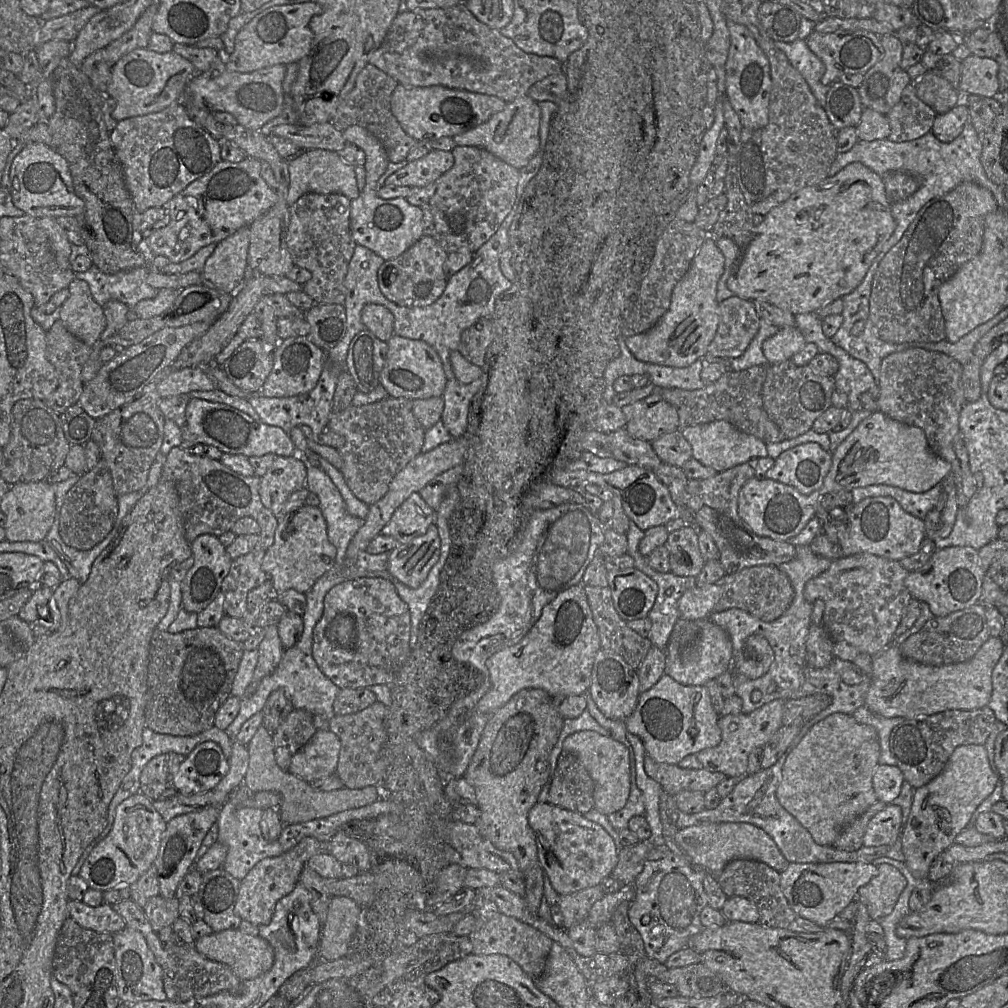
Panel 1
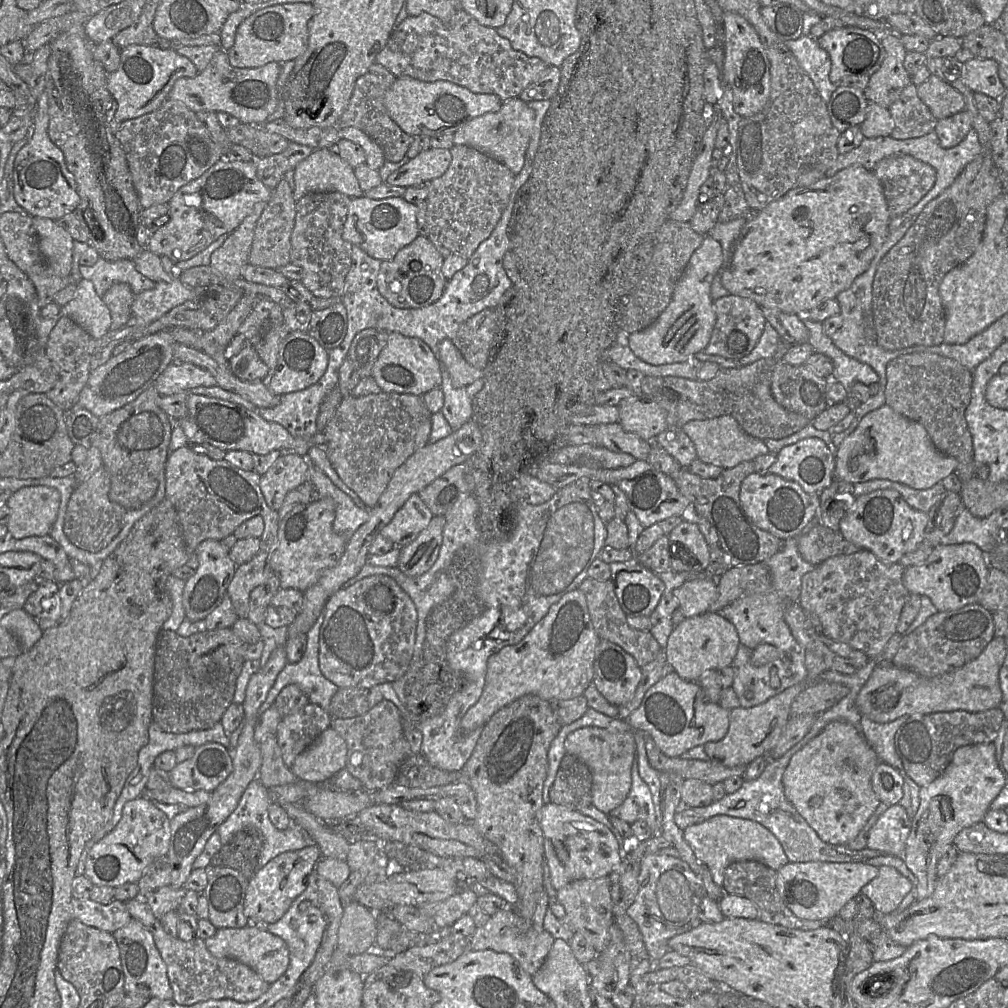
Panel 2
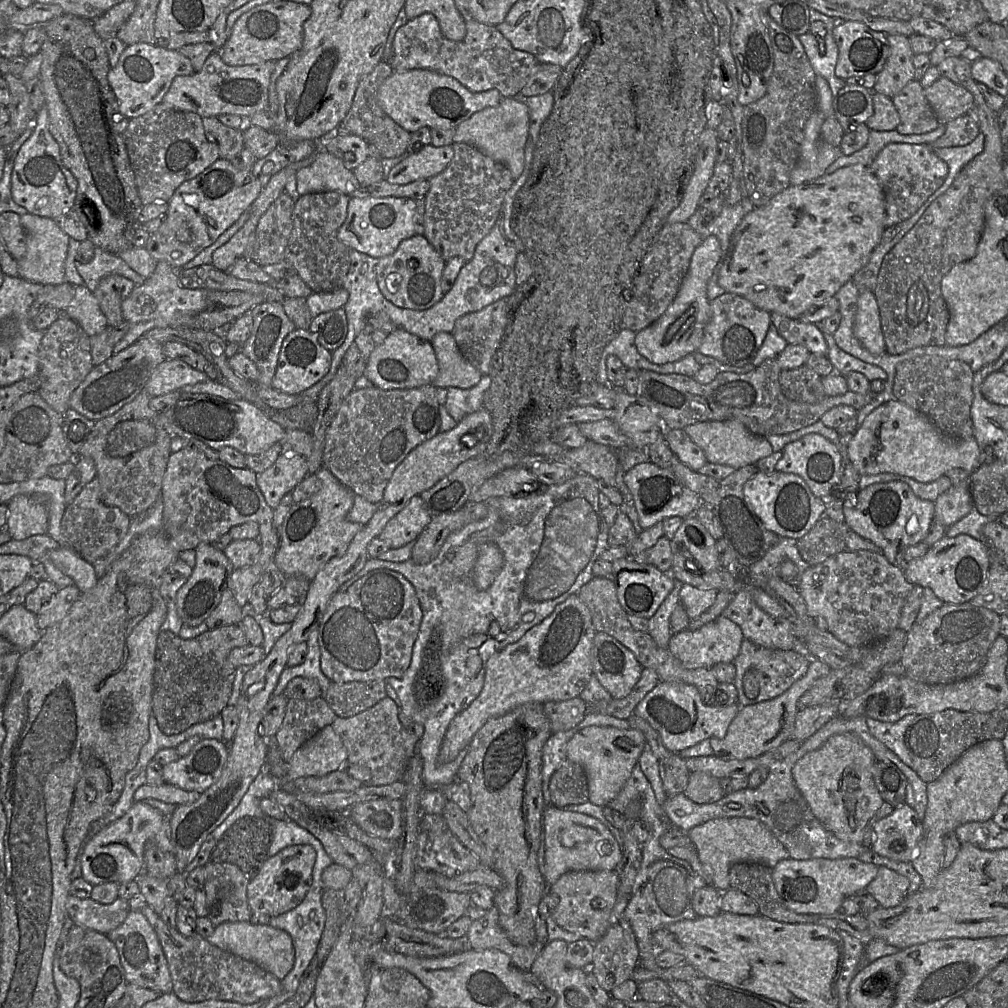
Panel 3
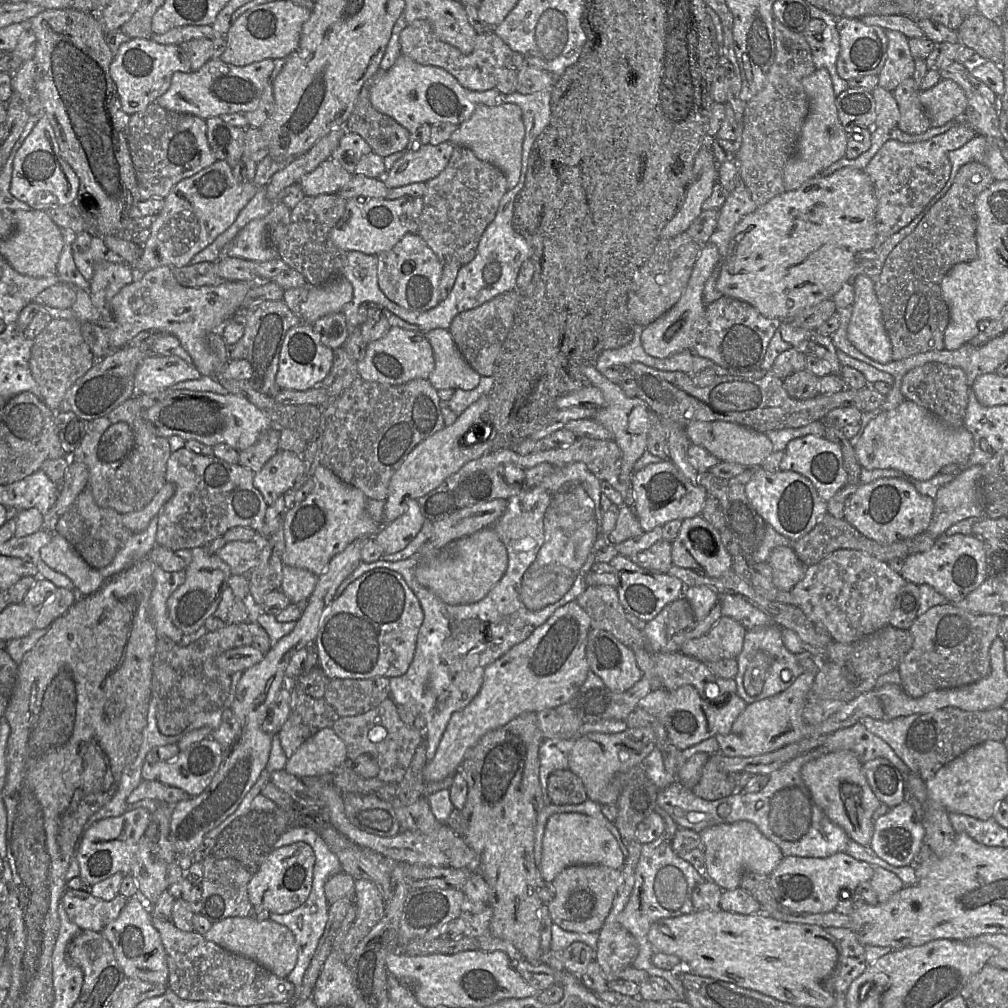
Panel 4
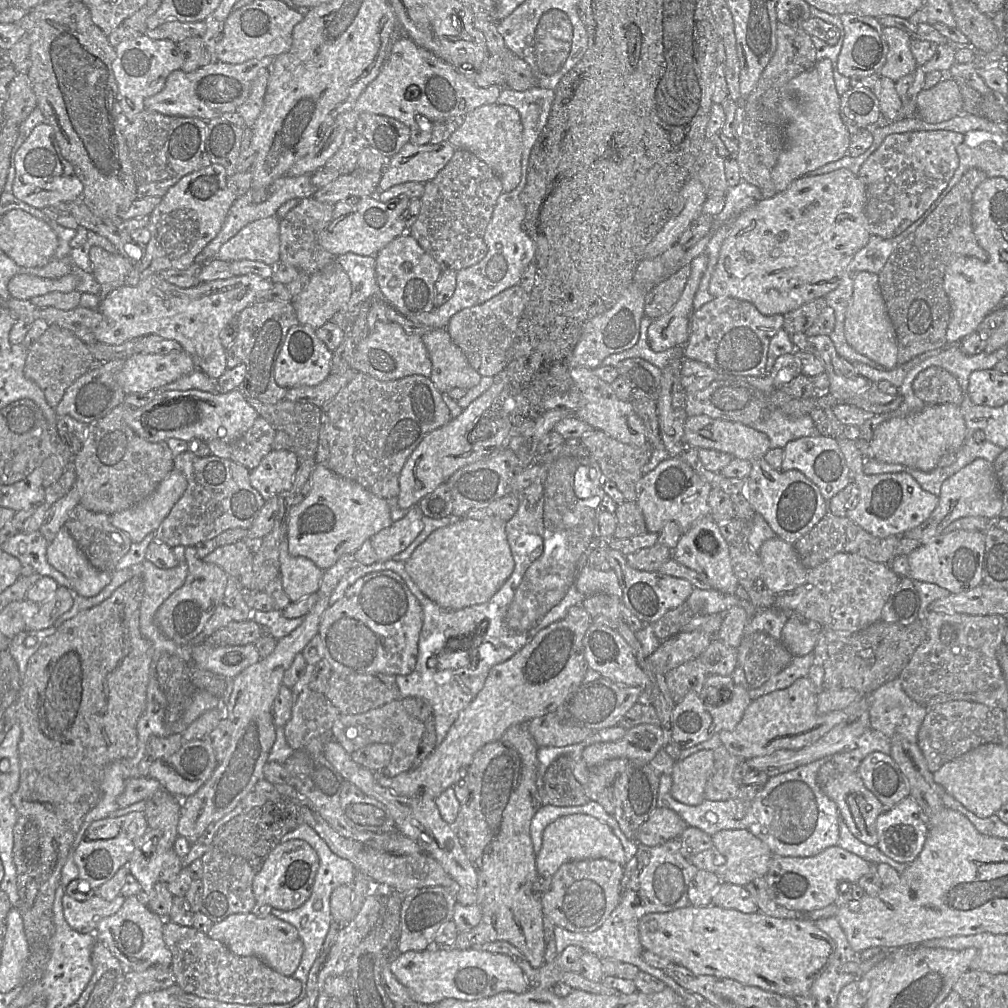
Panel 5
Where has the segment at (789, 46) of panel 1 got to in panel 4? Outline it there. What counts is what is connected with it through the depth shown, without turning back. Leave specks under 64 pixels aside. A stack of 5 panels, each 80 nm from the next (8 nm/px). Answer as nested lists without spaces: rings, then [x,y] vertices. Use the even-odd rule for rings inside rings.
[[[809,5],[809,8],[811,18],[824,21],[826,28],[821,35],[813,35],[806,31],[801,33],[809,44],[815,68],[825,68],[828,70],[834,94],[838,96],[849,88],[847,81],[839,77],[836,69],[836,63],[840,51],[840,40],[836,24],[840,18],[837,18],[814,5]]]

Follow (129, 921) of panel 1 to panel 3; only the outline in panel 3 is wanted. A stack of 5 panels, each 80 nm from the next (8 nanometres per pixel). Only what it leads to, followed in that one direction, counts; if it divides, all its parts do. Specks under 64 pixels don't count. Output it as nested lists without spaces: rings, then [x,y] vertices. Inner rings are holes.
[[[141,899],[134,902],[134,908],[147,918],[156,932],[167,960],[173,992],[180,1000],[187,1003],[223,1000],[253,1004],[272,998],[281,992],[281,980],[258,964],[218,948],[197,933],[183,936],[176,927],[168,926]]]

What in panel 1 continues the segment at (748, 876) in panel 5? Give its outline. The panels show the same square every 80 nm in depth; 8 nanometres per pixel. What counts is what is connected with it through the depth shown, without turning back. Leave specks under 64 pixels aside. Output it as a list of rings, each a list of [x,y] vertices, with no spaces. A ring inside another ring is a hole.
[[[747,822],[700,823],[677,830],[675,840],[690,861],[703,867],[716,878],[732,860],[752,859],[764,862],[778,872],[784,871],[789,862],[780,852],[775,841],[763,829]]]

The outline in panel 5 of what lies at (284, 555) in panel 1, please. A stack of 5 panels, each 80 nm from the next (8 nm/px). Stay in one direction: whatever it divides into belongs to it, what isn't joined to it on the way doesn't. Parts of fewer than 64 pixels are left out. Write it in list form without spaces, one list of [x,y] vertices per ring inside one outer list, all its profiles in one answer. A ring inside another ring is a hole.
[[[316,465],[312,472],[312,482],[313,487],[306,498],[292,506],[289,512],[287,540],[292,556],[304,556],[325,571],[341,556],[354,554],[367,539],[394,522],[388,500],[374,495],[355,481],[338,476],[322,465]]]

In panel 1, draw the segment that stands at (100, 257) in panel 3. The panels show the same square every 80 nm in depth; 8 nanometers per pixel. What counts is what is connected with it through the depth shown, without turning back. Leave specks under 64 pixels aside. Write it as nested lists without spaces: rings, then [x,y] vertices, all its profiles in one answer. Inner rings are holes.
[[[96,266],[85,272],[75,272],[76,279],[88,283],[94,300],[104,306],[109,300],[118,300],[131,310],[141,300],[155,298],[158,289],[147,282],[149,268],[146,266],[116,274],[106,274]]]

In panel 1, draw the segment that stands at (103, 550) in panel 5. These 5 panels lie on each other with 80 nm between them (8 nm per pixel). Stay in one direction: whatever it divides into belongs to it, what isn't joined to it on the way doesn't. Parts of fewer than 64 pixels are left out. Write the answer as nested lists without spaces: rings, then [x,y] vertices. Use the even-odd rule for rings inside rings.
[[[100,457],[95,467],[84,472],[68,491],[61,511],[59,533],[62,540],[78,550],[89,550],[112,530],[118,514],[117,495],[106,462]]]

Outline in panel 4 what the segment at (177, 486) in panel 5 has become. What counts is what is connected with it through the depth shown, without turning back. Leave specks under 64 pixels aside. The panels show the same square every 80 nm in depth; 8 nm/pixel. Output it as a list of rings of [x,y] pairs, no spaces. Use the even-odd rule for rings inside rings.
[[[165,482],[152,500],[141,510],[121,514],[123,525],[132,533],[145,530],[152,518],[158,515],[164,504],[175,493],[175,485]]]

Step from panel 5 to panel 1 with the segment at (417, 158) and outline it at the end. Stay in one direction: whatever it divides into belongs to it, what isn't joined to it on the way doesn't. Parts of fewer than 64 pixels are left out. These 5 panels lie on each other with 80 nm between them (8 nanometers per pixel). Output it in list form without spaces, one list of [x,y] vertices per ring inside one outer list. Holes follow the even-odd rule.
[[[431,150],[417,160],[408,162],[403,168],[391,174],[384,185],[387,187],[424,187],[447,172],[454,163],[451,151]]]

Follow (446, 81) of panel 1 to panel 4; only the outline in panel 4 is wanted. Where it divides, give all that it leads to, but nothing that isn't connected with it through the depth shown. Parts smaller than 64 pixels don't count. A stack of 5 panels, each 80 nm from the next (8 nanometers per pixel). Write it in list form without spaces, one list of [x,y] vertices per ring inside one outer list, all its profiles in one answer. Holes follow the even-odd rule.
[[[415,20],[408,24],[399,35],[401,54],[423,65],[443,68],[458,83],[472,91],[496,89],[501,96],[516,91],[518,74],[526,65],[524,57],[511,50],[493,31],[477,34],[475,46],[470,54],[463,54],[456,47],[437,39],[426,20]]]

